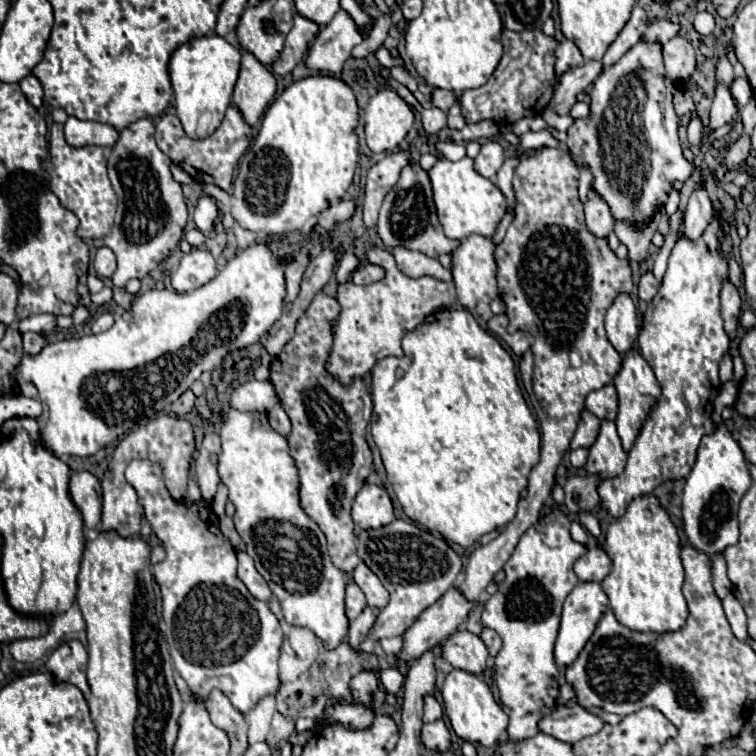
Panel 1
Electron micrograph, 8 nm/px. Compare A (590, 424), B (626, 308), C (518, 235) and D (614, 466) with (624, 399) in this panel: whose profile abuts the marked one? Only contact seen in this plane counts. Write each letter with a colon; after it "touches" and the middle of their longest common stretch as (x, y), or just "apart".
A: apart
B: touches (628, 349)
C: touches (618, 369)
D: touches (619, 437)

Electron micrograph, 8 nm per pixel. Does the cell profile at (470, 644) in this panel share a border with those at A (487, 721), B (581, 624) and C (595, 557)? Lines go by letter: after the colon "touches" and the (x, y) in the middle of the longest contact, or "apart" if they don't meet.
A: touches (465, 671)
B: apart
C: apart

